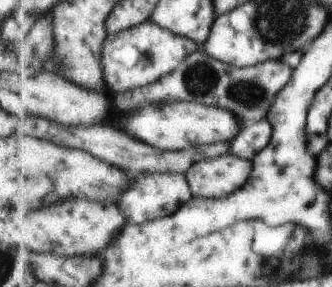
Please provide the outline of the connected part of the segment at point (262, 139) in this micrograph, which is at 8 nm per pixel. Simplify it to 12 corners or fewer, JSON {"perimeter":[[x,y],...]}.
{"perimeter":[[269,119],[242,125],[230,153],[252,161],[271,143]]}

